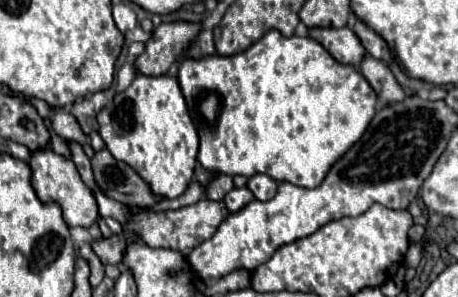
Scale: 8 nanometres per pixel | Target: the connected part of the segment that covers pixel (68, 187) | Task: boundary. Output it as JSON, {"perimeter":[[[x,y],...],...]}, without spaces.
{"perimeter":[[[37,149],[35,153],[31,153],[29,157],[29,167],[33,171],[33,177],[31,177],[31,185],[37,193],[37,197],[43,201],[43,203],[59,203],[61,209],[63,209],[63,219],[69,227],[89,227],[97,217],[97,201],[95,197],[91,195],[89,187],[81,181],[75,165],[71,159],[63,157],[63,155],[57,155],[53,153],[51,149]]]}

